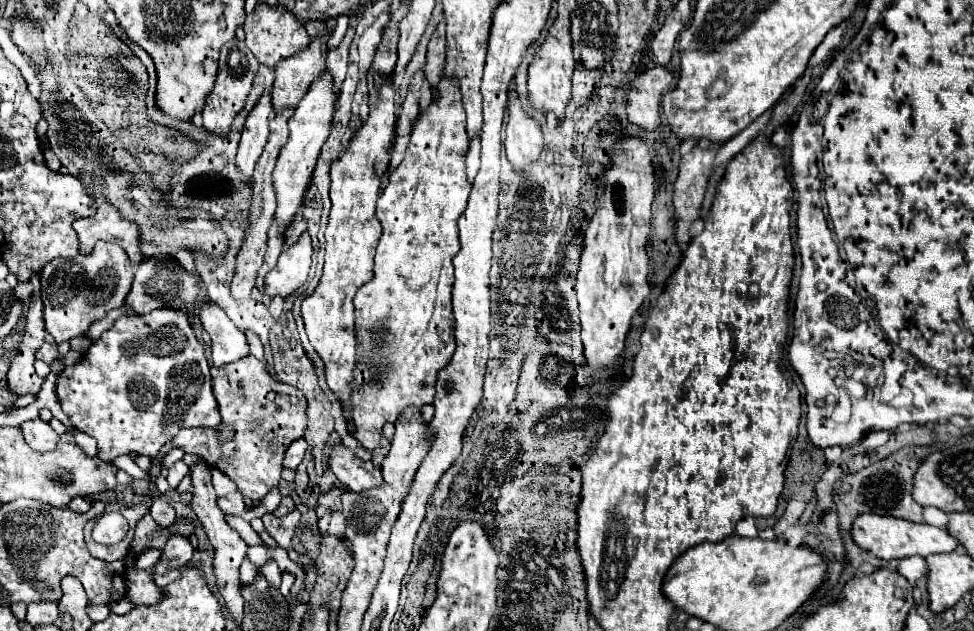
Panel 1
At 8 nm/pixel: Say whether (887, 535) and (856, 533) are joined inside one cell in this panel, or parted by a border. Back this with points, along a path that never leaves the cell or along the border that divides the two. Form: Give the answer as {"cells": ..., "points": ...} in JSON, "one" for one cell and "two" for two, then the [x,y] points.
{"cells":"one","points":[[868,538]]}

